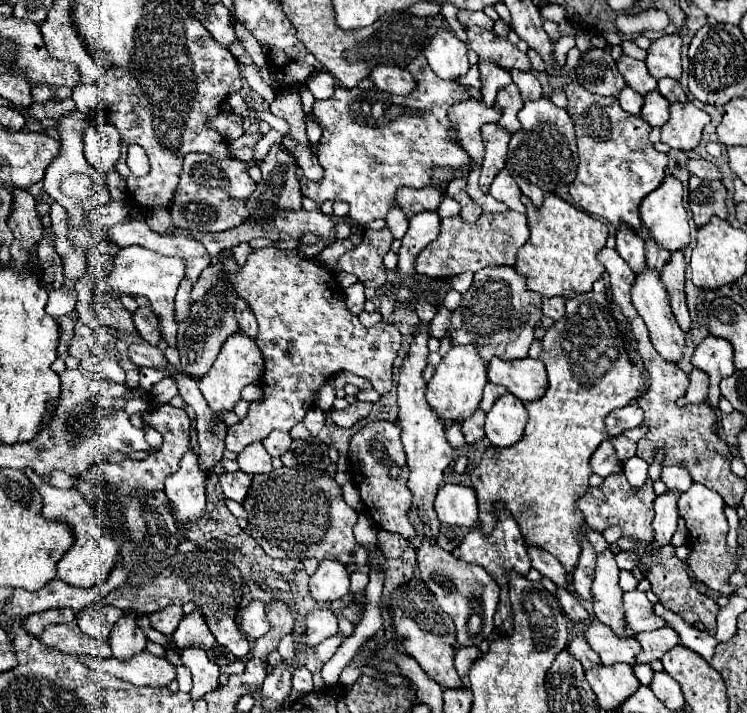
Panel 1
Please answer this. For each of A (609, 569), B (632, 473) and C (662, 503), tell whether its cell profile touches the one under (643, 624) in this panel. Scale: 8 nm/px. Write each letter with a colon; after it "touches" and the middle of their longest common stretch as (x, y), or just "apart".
A: touches (624, 615)
B: apart
C: apart

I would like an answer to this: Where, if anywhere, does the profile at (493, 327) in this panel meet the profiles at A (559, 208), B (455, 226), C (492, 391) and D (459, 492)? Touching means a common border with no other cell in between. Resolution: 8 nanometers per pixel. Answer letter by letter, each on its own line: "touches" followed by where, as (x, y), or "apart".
A: touches (526, 282)
B: touches (494, 266)
C: apart
D: apart

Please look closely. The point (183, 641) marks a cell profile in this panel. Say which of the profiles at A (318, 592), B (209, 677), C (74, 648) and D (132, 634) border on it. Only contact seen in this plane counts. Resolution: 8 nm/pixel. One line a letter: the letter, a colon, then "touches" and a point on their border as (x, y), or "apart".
A: apart
B: touches (205, 652)
C: apart
D: apart

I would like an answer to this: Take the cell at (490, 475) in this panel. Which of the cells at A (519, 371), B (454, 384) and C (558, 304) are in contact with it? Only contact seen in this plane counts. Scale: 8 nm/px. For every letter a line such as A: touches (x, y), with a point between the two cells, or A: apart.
A: touches (547, 381)
B: apart
C: touches (564, 312)

